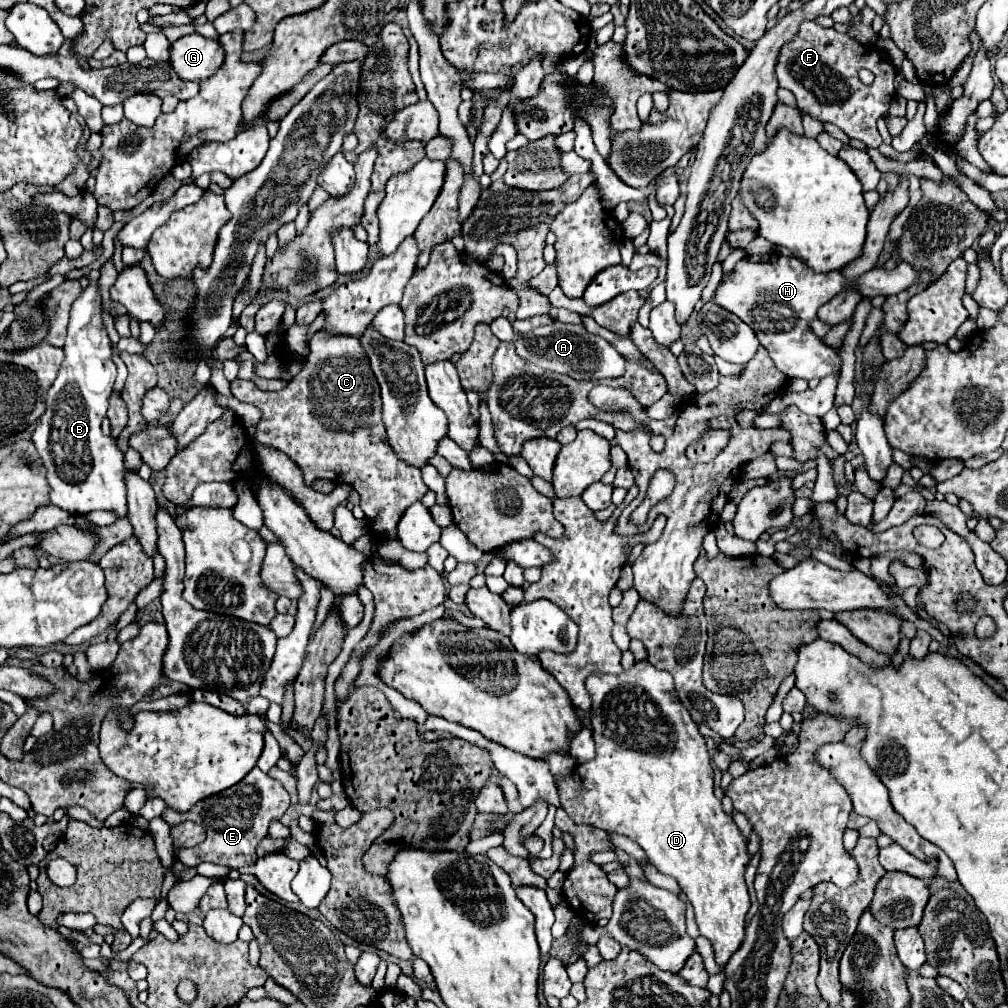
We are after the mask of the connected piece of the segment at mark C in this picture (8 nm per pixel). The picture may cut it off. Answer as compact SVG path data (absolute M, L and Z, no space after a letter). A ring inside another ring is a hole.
M315 333L309 343L309 357L305 369L289 381L283 391L265 393L253 381L235 379L231 383L231 393L245 403L253 403L261 409L263 419L257 425L255 441L263 447L277 449L285 453L297 467L303 471L305 485L309 487L315 479L329 479L329 475L337 475L337 483L347 483L357 489L361 497L361 509L369 519L371 533L375 537L397 539L397 523L405 509L423 499L427 493L427 485L421 479L419 469L411 469L411 465L403 465L391 453L391 445L387 445L387 433L381 419L381 393L379 383L371 371L367 351L361 341L355 337L323 337L323 333Z

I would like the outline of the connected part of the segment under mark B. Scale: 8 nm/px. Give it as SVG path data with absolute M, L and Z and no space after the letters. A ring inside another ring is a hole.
M91 281L81 291L75 305L71 305L67 341L63 347L65 361L45 397L45 413L41 415L31 439L43 457L43 463L47 463L53 505L73 515L111 511L117 519L125 519L127 499L123 453L119 453L117 443L101 431L101 421L109 409L109 397L117 377L101 313L99 283Z

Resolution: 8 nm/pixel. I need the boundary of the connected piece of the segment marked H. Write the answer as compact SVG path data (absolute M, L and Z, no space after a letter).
M743 257L735 265L733 273L715 291L715 303L735 313L739 319L747 321L751 329L755 329L757 339L767 349L781 373L785 373L789 379L811 381L821 379L827 373L835 373L835 369L841 365L839 349L827 349L827 345L823 345L809 327L821 305L829 303L847 287L859 289L863 297L887 297L911 287L917 279L923 283L937 281L937 277L931 273L915 273L915 269L911 269L911 265L905 261L891 271L871 269L855 281L847 281L847 277L839 271L813 273L813 269L807 269L807 265L795 257L775 257L771 261L755 261L751 257Z

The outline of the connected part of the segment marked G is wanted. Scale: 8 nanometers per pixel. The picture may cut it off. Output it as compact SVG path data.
M191 33L171 45L171 65L185 81L205 81L223 65L225 51L217 39Z

